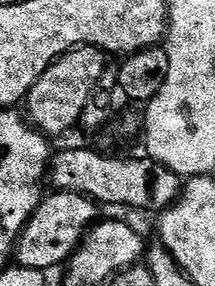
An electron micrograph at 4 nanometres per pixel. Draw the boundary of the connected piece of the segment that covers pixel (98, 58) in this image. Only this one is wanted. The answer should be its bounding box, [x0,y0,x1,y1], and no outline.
[27,46,107,136]

